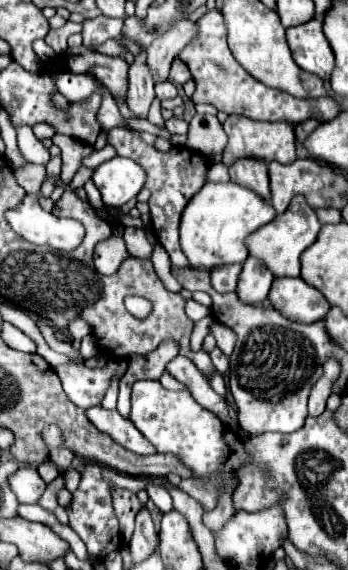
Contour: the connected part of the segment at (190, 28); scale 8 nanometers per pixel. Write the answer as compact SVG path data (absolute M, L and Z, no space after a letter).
M181 20L167 34L163 34L159 40L155 40L147 48L147 64L149 64L149 72L151 72L155 84L163 82L169 76L173 58L195 36L195 32L197 32L195 22Z

